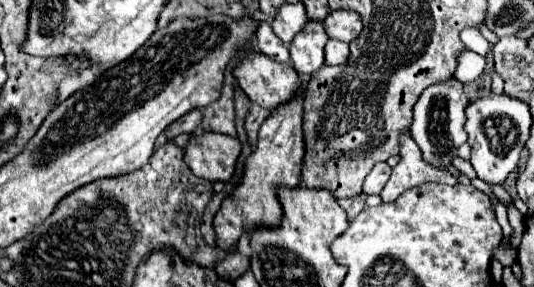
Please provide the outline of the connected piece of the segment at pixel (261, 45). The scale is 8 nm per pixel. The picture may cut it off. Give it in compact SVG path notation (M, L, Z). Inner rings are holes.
M262 20L262 28L258 28L256 40L258 40L258 50L264 56L268 56L280 64L288 62L288 48L282 44L282 40L278 40L278 36L274 36L268 20Z

